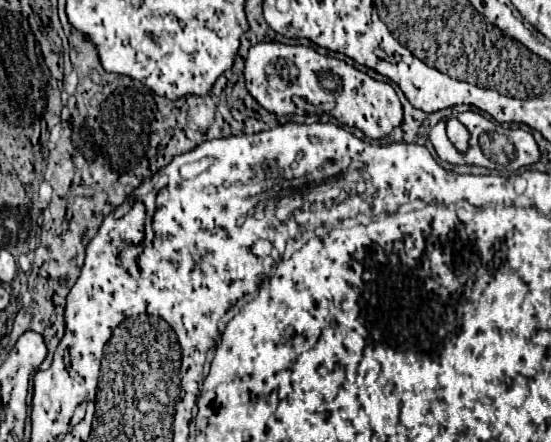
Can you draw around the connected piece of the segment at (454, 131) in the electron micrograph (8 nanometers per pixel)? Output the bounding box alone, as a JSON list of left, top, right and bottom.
[446,116,470,152]

